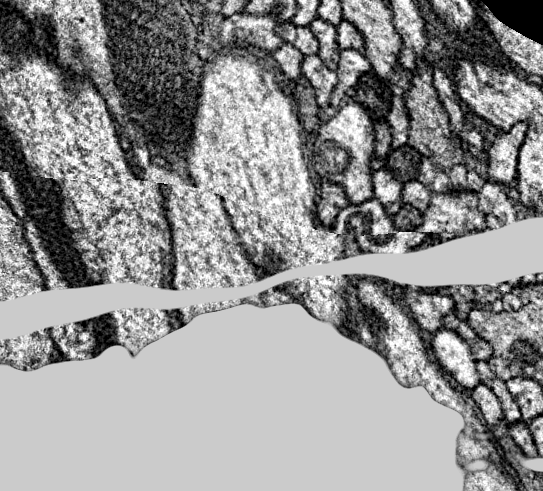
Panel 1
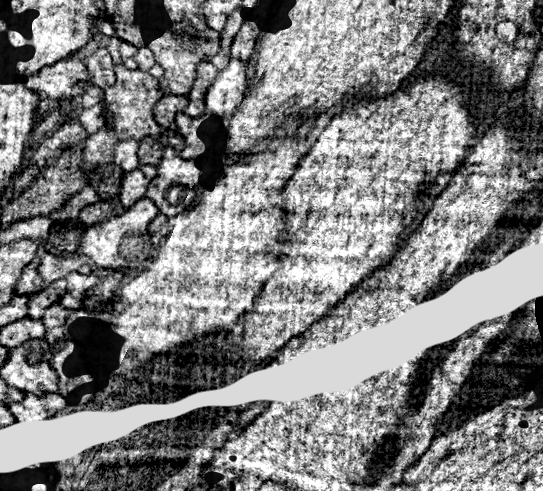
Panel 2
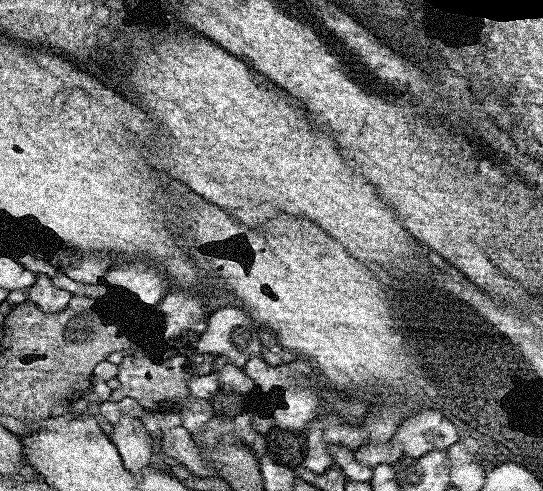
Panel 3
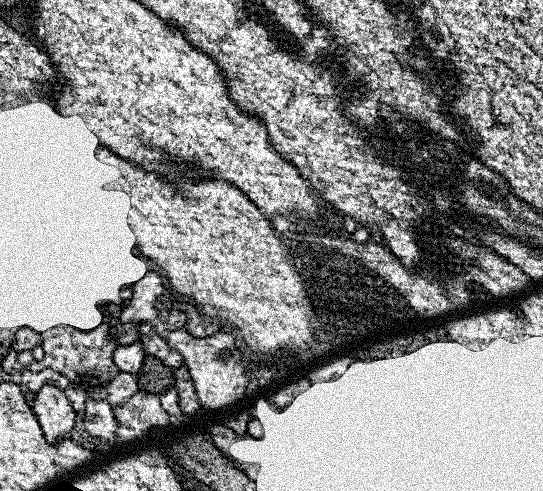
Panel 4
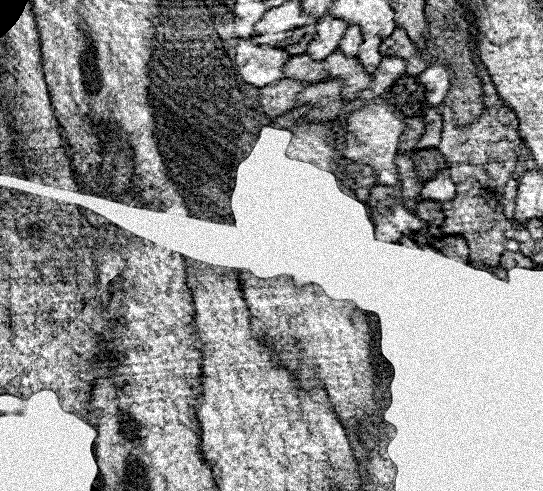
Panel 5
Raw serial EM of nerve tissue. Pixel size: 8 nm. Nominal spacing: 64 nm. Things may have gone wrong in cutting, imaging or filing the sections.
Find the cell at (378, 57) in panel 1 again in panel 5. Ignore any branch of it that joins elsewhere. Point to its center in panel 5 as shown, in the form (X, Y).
(359, 0)

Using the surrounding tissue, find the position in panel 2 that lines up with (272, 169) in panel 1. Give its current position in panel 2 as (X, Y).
(181, 264)

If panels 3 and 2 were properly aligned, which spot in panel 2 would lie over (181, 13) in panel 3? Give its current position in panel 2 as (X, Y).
(508, 107)

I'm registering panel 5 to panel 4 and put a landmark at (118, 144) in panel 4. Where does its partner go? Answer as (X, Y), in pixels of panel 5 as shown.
(318, 393)

